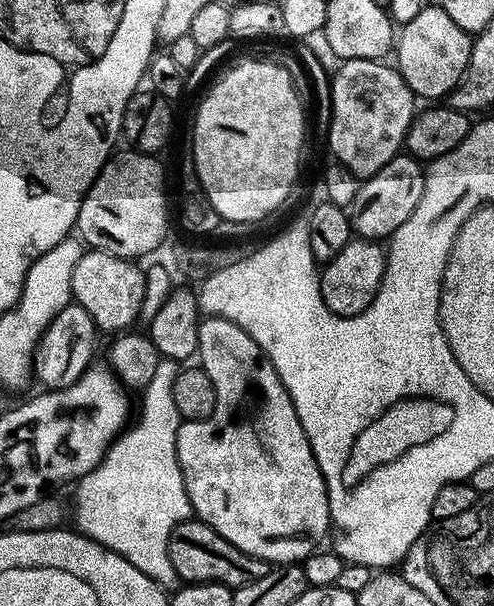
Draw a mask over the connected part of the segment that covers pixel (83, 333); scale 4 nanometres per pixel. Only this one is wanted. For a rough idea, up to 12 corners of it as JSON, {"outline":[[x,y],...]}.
{"outline":[[62,308],[32,354],[50,390],[93,365],[96,325],[86,308]]}

